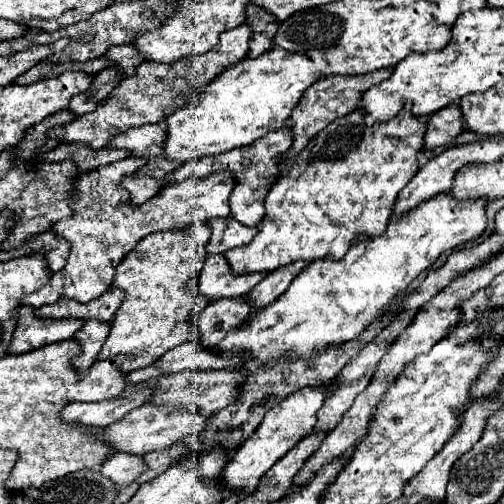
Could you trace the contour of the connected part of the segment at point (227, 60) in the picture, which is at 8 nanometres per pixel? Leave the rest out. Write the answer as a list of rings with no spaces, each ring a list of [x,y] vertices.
[[[244,24],[244,26],[232,28],[224,34],[220,34],[218,46],[208,50],[208,54],[180,58],[172,64],[142,62],[136,68],[136,74],[130,78],[124,78],[114,88],[114,92],[96,106],[94,112],[78,116],[68,124],[54,126],[52,130],[48,130],[48,138],[58,140],[58,142],[80,142],[80,144],[86,144],[88,148],[100,150],[108,144],[110,138],[116,136],[116,132],[124,132],[132,126],[162,122],[168,114],[172,114],[172,110],[176,110],[184,102],[188,88],[204,88],[224,68],[240,62],[248,52],[250,36],[252,36],[252,30],[248,24]]]

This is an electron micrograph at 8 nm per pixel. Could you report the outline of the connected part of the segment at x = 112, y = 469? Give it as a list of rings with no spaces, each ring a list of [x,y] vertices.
[[[114,452],[98,466],[98,472],[104,474],[106,478],[110,478],[118,486],[128,486],[144,472],[144,468],[146,468],[146,464],[144,464],[142,456]]]

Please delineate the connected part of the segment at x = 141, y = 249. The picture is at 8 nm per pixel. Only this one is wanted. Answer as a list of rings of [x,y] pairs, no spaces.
[[[196,224],[192,236],[184,234],[184,230],[156,232],[146,236],[128,256],[124,256],[116,268],[112,288],[124,290],[126,296],[110,322],[110,334],[98,354],[98,360],[124,354],[128,360],[120,364],[120,370],[130,372],[154,364],[164,352],[178,344],[194,340],[190,318],[202,312],[208,302],[204,296],[190,294],[184,284],[202,270],[208,238],[208,224]]]

